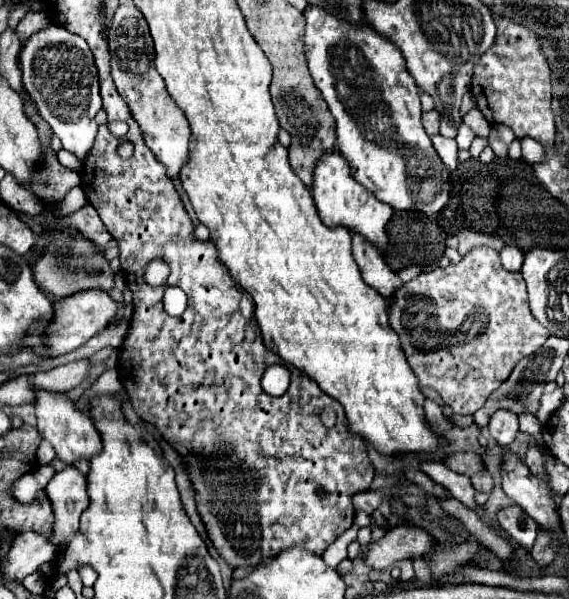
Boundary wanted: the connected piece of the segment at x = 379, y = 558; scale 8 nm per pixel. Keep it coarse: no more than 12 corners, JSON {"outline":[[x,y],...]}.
{"outline":[[418,526],[390,528],[362,560],[382,570],[402,558],[426,556],[432,536]]}

